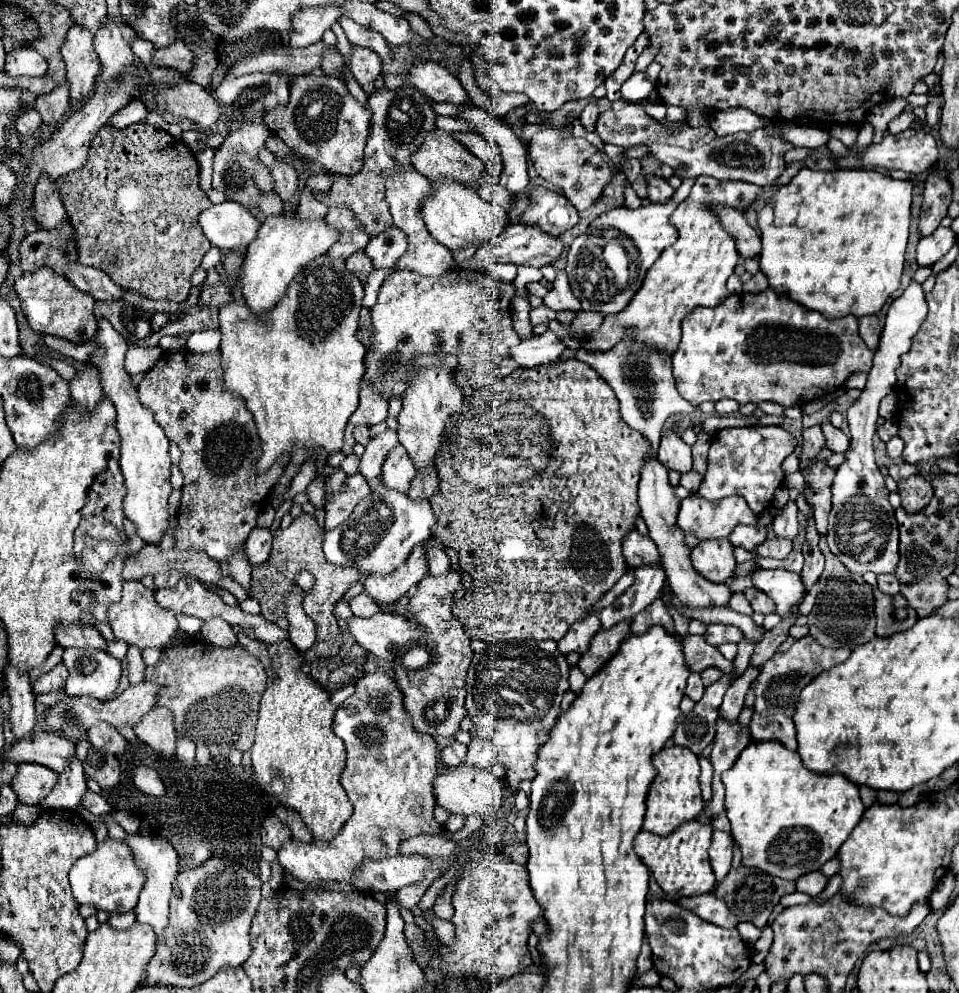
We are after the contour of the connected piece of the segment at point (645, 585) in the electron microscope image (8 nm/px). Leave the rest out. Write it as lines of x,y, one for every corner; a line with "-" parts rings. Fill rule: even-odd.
640,567
634,573
634,585
610,607
600,609
598,617
602,629
610,629
618,621
632,621
640,611
644,611
654,599
660,597
662,583
666,581
666,573
662,567

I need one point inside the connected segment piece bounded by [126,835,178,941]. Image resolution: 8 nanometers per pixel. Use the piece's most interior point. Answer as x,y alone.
155,855

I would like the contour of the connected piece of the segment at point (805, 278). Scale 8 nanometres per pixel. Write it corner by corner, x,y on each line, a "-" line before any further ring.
800,169
798,175
786,187
780,187
778,193
758,211
758,229
762,239
758,255
760,269
768,277
770,289
774,289
776,295
788,295
802,307
822,313
826,319
874,315
900,287
908,243
912,183
866,169
834,171
834,181
830,185
824,183
824,177
824,171

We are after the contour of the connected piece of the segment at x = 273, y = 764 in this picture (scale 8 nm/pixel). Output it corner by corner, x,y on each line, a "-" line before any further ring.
240,637
240,643
246,651
260,659
268,673
268,685
260,701
260,713
256,723
256,739
250,749
256,781
280,805
294,809
302,817
302,821
310,827
314,841
330,841
334,835
338,835
342,823
346,823
352,815
352,803
348,801
346,791
340,783
340,775
346,765
346,751
342,739
336,737
332,731
332,715
336,707
330,703
330,693
326,693
310,675
304,675
300,671
302,659
298,655
298,649
288,639
268,645
258,639

